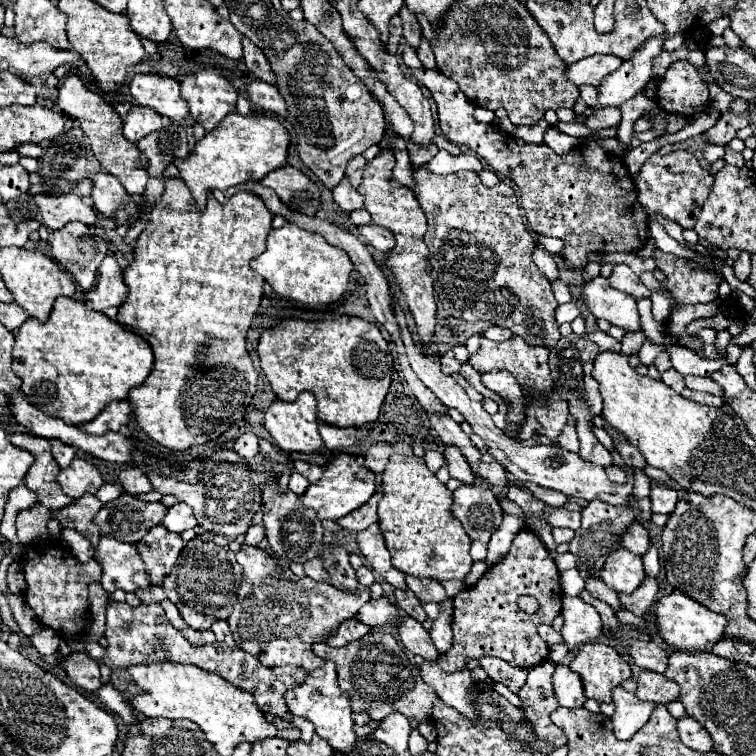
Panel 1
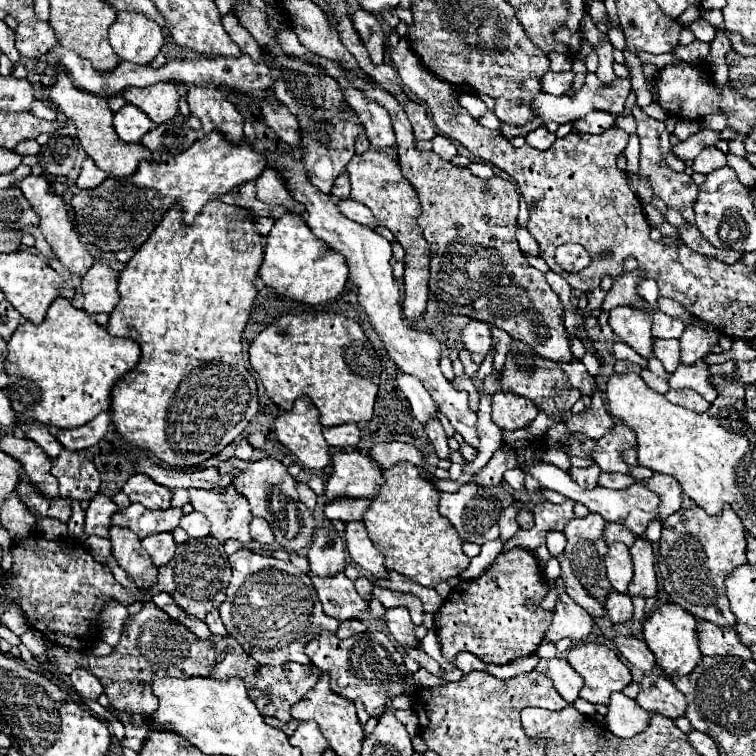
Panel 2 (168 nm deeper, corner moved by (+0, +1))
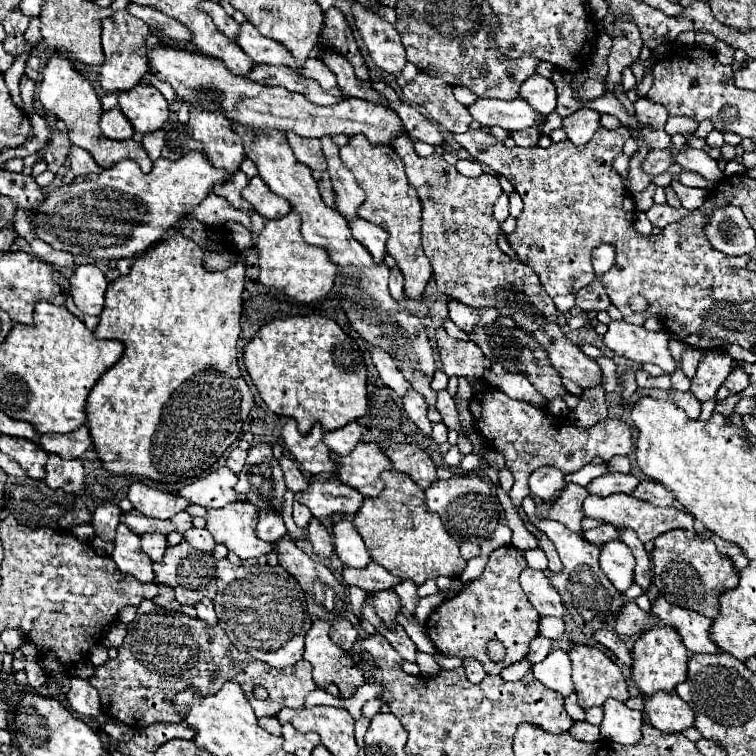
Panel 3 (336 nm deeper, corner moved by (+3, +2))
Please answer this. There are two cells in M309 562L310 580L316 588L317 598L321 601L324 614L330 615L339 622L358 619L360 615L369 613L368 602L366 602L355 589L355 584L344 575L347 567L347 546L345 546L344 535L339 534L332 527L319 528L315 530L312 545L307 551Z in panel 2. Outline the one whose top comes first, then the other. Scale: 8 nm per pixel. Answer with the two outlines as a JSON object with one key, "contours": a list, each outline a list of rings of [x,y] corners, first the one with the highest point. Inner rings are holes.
{"contours":[[[[332,527],[315,530],[307,551],[309,572],[321,578],[340,574],[347,567],[347,546],[344,535]]],[[[312,572],[307,574],[316,588],[325,615],[342,622],[369,613],[368,602],[357,593],[354,582],[344,572],[327,578],[313,575]]]]}

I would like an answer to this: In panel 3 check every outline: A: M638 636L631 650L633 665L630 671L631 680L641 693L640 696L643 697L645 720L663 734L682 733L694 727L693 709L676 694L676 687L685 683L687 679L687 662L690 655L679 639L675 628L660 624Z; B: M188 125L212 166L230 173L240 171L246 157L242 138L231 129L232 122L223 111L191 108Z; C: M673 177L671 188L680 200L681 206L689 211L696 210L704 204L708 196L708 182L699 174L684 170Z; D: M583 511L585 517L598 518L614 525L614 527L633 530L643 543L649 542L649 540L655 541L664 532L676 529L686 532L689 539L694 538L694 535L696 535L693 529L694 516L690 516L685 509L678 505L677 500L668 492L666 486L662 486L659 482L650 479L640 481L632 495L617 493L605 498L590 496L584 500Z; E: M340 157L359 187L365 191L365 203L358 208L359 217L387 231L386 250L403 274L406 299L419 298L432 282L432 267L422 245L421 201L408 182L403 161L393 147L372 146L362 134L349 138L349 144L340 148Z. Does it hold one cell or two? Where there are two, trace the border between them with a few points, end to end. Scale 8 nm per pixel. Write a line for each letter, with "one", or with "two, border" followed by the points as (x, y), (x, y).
A: two, border (675, 691), (666, 692), (659, 690), (650, 696), (643, 697)
B: one
C: two, border (677, 179), (689, 187), (707, 189)
D: two, border (632, 495), (652, 505), (678, 506)
E: one

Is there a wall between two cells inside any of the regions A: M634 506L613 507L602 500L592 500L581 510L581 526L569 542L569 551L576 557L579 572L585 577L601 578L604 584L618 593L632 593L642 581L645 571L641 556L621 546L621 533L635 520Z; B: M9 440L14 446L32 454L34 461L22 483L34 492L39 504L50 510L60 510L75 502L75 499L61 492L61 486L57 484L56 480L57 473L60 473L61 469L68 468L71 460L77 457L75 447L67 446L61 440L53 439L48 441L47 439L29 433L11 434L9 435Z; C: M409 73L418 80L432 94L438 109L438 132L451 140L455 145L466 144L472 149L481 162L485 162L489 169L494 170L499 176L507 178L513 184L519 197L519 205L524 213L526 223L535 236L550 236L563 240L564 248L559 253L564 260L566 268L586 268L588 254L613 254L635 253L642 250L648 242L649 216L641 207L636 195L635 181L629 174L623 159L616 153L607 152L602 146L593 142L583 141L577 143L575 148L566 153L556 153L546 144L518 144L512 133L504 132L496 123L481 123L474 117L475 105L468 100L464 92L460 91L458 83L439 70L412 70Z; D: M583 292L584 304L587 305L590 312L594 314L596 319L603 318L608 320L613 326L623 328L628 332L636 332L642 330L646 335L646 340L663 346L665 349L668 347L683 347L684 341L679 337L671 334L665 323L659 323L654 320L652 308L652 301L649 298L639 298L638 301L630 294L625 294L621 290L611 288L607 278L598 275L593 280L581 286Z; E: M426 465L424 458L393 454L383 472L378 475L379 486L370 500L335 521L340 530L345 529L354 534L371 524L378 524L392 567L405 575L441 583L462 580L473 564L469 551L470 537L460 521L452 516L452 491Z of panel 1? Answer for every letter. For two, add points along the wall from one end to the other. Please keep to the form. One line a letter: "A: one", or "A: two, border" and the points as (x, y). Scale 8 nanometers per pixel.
A: two, border (620, 546), (616, 547), (605, 558), (603, 566), (597, 574), (598, 576)
B: two, border (49, 441), (51, 455), (61, 468)
C: one
D: two, border (637, 301), (636, 306), (641, 328)
E: two, border (379, 484), (381, 497), (376, 508), (377, 523)

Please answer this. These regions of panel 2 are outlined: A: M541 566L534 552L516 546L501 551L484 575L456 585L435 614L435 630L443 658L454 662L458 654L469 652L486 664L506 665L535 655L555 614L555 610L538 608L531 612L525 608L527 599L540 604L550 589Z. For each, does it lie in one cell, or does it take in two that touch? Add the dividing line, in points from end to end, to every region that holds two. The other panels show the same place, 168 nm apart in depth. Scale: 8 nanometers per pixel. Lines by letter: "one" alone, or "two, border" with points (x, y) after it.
A: one

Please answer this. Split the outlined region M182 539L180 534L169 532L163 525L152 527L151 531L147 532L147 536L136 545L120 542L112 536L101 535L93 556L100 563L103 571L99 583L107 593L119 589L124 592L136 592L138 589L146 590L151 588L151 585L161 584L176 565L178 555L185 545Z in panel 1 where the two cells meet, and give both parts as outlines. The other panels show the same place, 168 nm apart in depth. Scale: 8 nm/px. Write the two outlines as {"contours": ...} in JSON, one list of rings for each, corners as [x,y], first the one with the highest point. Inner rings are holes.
{"contours":[[[[163,525],[152,527],[143,540],[136,543],[151,585],[161,584],[165,576],[172,571],[185,542],[180,534],[169,532]]],[[[101,535],[94,549],[93,557],[100,563],[103,571],[99,583],[107,593],[119,589],[136,592],[138,589],[151,588],[150,575],[135,544]]]]}

